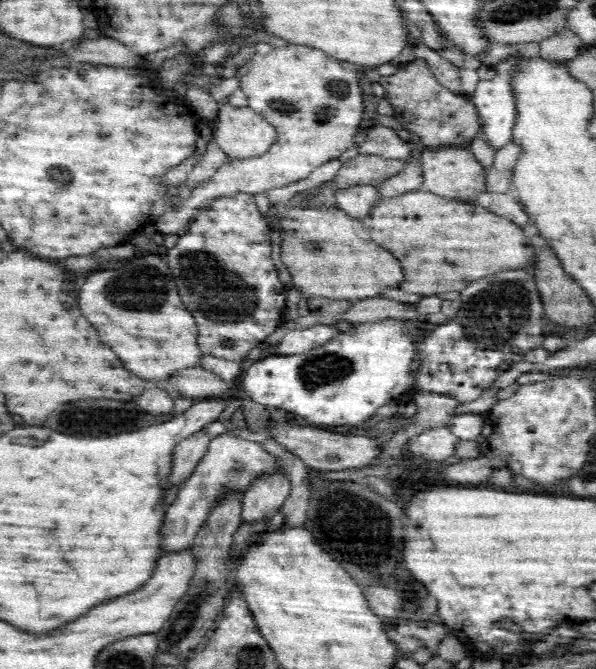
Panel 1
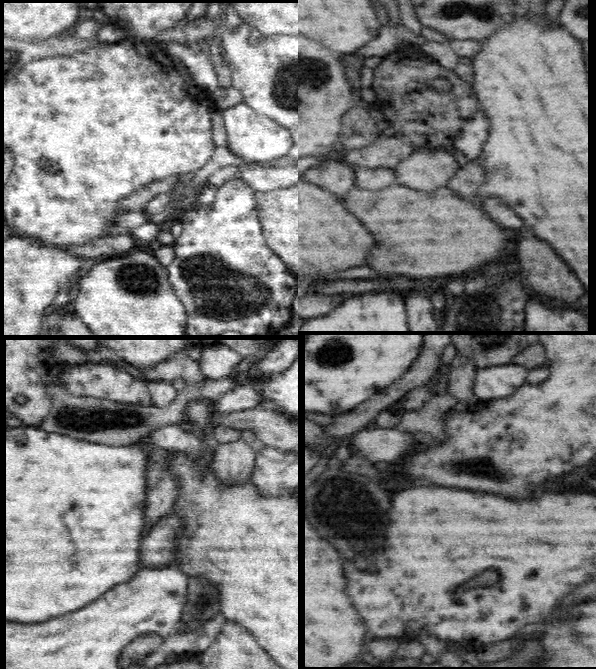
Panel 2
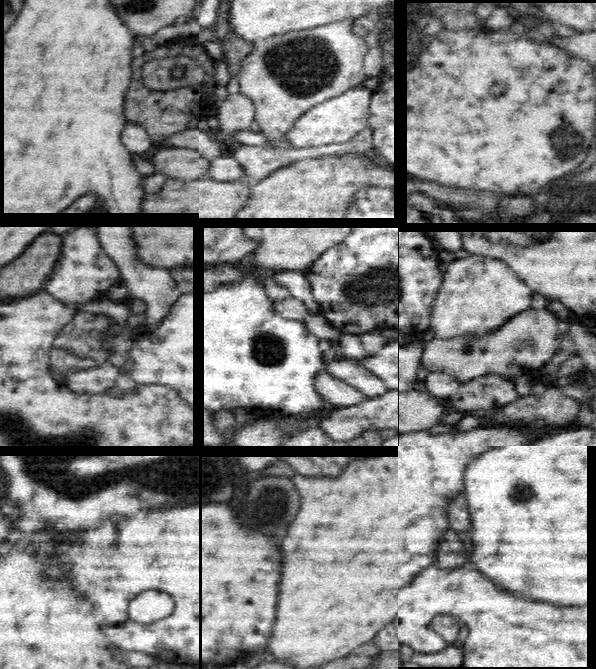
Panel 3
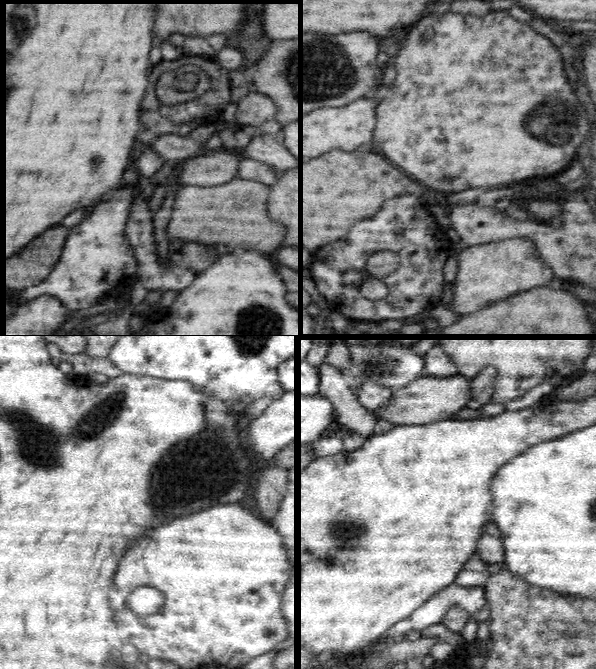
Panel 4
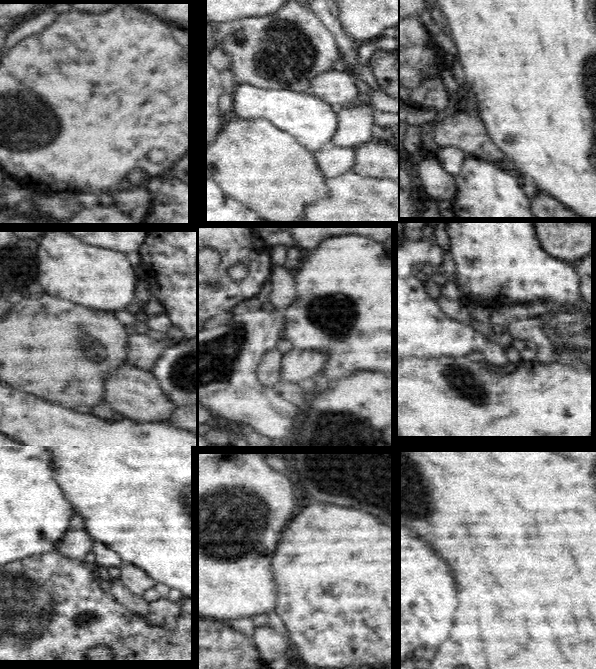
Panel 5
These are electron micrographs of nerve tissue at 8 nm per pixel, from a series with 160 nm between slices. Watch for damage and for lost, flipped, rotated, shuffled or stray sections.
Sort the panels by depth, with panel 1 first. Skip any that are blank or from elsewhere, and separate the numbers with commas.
1, 2, 3, 4, 5

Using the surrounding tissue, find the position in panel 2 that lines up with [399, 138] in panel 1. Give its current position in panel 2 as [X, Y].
[391, 134]

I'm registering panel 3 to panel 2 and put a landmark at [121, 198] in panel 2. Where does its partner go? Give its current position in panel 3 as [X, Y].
[486, 199]

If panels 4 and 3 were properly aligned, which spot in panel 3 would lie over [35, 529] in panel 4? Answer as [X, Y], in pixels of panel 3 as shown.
[43, 539]

